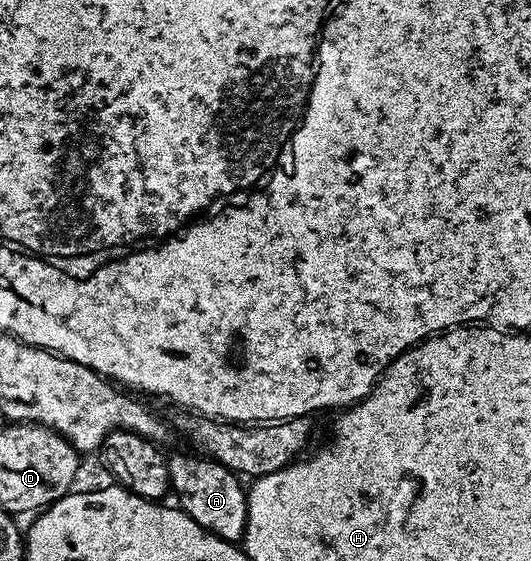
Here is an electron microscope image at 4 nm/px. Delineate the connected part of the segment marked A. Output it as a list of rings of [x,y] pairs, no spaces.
[[[175,454],[167,458],[167,471],[171,477],[171,490],[173,494],[179,497],[178,505],[193,520],[197,520],[197,524],[201,524],[201,528],[205,528],[210,534],[215,534],[219,538],[224,538],[226,542],[238,543],[242,539],[245,532],[245,524],[247,523],[247,490],[242,486],[240,475],[222,466],[206,456],[194,458],[191,454]]]

